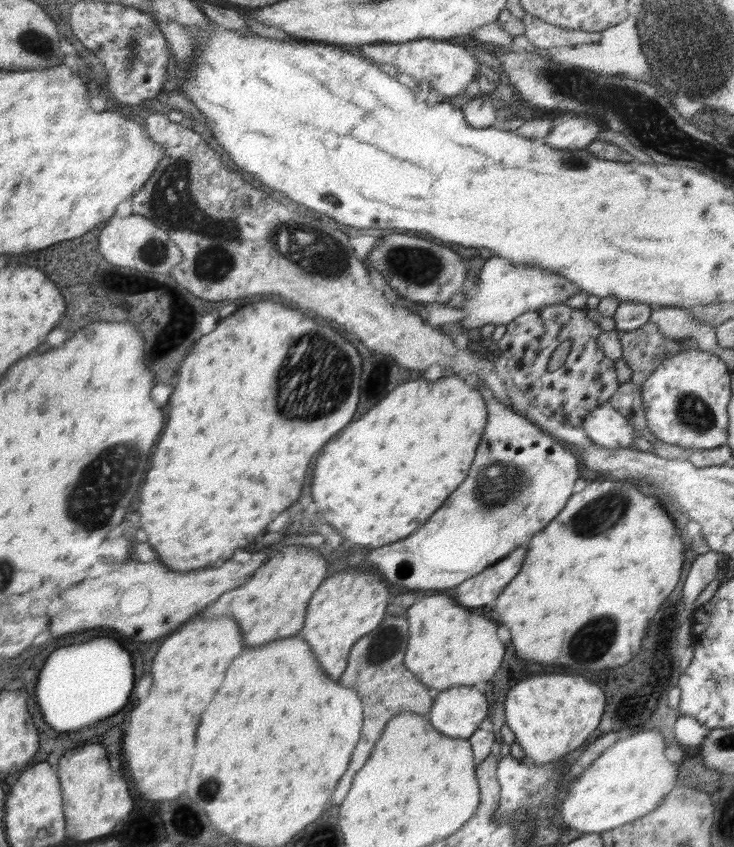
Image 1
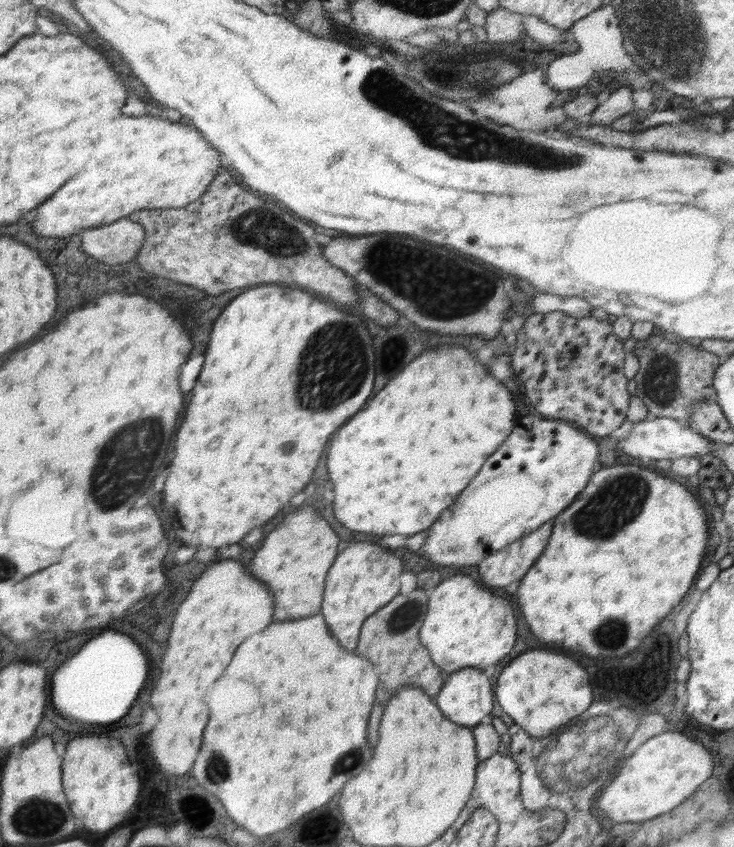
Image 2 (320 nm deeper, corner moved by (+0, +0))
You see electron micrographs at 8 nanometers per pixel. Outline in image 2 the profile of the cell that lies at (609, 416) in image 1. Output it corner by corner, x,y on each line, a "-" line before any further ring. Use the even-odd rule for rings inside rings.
649,417
642,422
634,422
628,437
620,440
617,448
619,448
622,454
630,454
630,456
634,456
634,458
652,458
652,460
671,462
674,459
684,456
700,458
701,456
710,455
715,443
716,442
709,438
700,436
698,432
682,426
673,418

